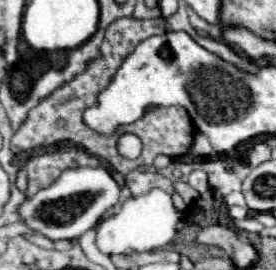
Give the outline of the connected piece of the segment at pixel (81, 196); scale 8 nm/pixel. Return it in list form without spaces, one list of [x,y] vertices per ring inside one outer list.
[[[77,167],[77,169],[67,169],[53,185],[25,199],[25,203],[19,207],[19,213],[33,231],[49,239],[79,239],[99,221],[99,217],[107,209],[117,205],[119,193],[121,189],[107,169]]]

